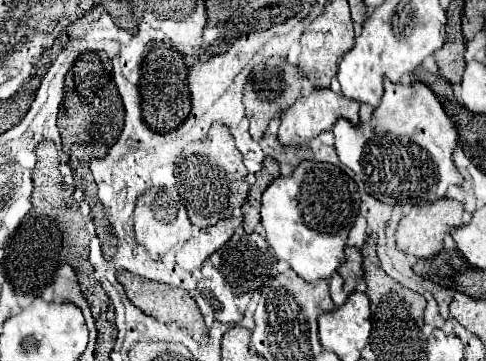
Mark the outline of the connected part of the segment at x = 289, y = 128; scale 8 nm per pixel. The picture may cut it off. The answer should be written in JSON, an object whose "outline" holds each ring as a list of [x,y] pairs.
{"outline":[[[315,89],[309,97],[299,97],[283,115],[279,127],[279,141],[283,145],[303,145],[305,141],[317,137],[321,131],[333,129],[339,117],[349,119],[353,125],[359,125],[359,103],[355,99],[347,99],[345,95],[333,93],[331,89]]]}

